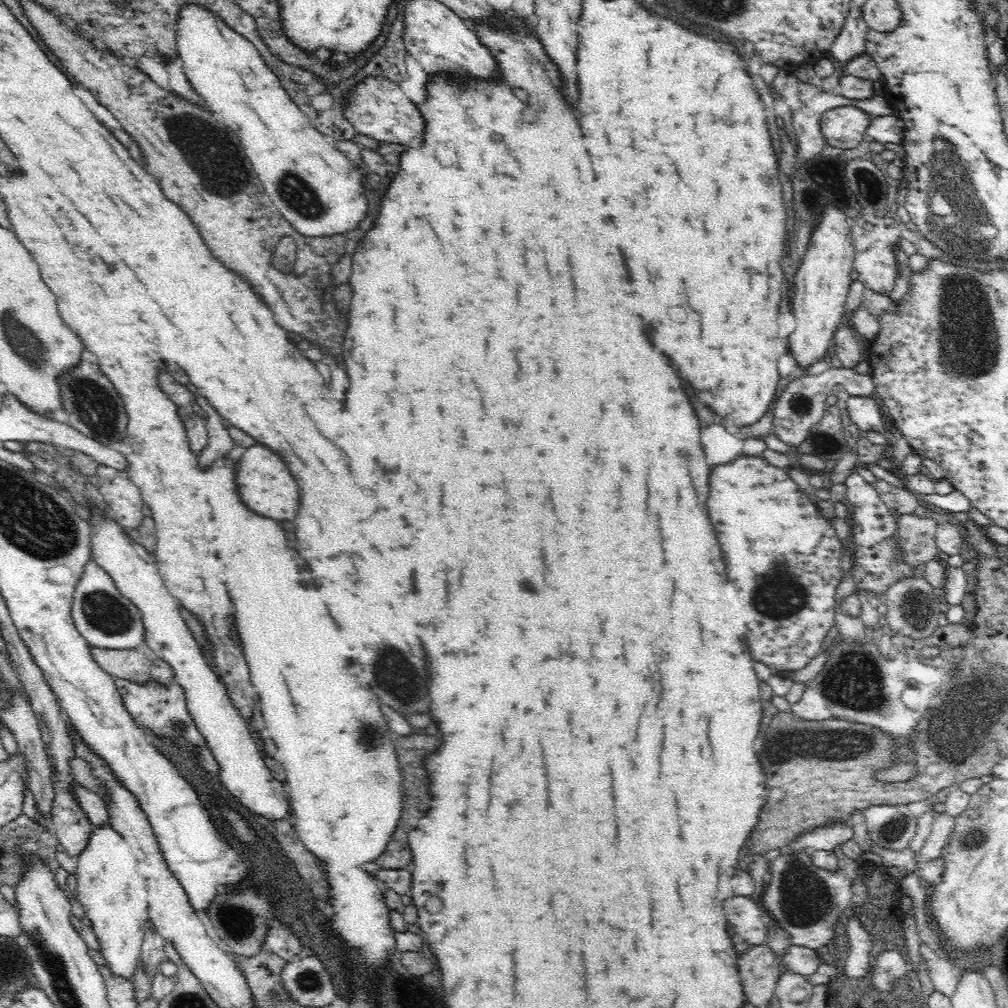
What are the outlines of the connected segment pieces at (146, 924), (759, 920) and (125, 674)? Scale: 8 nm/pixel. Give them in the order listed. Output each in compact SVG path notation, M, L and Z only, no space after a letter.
M94 827L94 830L92 830L92 840L90 840L90 846L88 846L88 852L86 852L86 854L84 854L82 858L78 858L76 864L78 864L78 880L76 880L76 884L78 884L78 890L76 890L77 898L78 901L82 903L82 906L84 907L84 910L86 912L86 916L90 919L90 922L92 922L94 932L97 934L97 939L99 940L99 945L101 946L99 952L106 960L109 970L114 975L118 975L118 977L122 977L122 979L130 981L133 986L135 981L135 973L137 972L137 969L141 966L141 962L143 962L141 956L143 942L145 936L147 935L146 931L149 929L152 930L152 928L154 928L152 926L151 918L149 917L150 904L148 903L147 885L145 882L145 878L139 872L137 857L134 855L132 848L126 843L126 840L124 840L123 836L117 834L117 832L113 830L113 828L104 828L104 830L101 830L101 828Z
M735 896L724 906L725 920L750 945L766 943L769 927L772 924L768 912L762 905L750 898Z
M94 647L92 651L96 662L114 677L136 684L152 680L154 656L148 651L142 653L136 649L108 650L100 647Z

